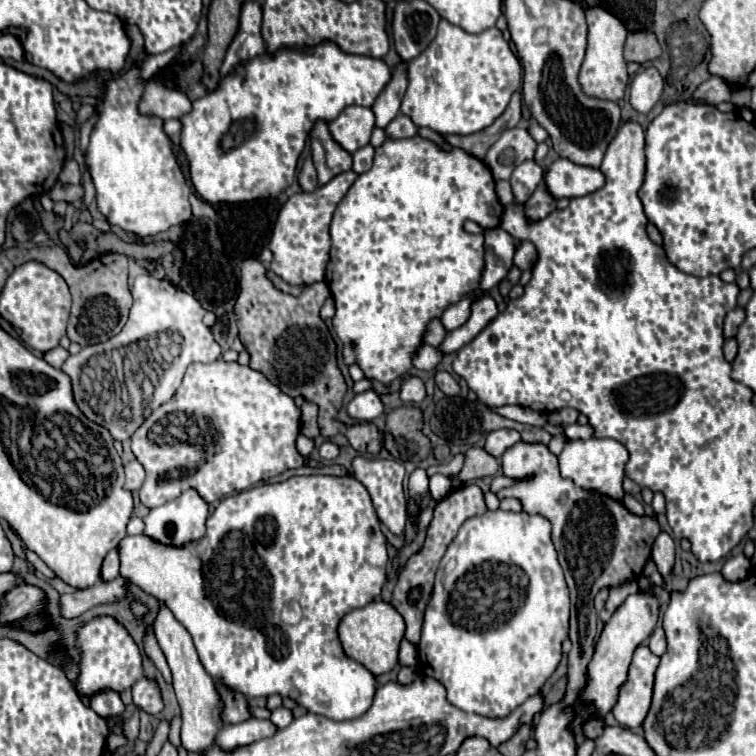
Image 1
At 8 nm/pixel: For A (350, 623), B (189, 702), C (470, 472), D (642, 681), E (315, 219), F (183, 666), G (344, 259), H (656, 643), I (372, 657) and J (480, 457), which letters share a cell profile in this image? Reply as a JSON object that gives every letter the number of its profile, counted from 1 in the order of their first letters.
{"A":1,"B":2,"C":3,"D":4,"E":5,"F":2,"G":6,"H":7,"I":1,"J":3}

